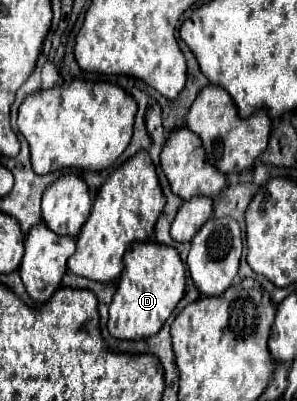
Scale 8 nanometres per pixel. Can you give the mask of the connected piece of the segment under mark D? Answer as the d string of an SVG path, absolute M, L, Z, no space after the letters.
M137 242L125 252L125 270L121 272L117 292L109 306L111 336L123 340L141 340L157 334L173 314L185 294L185 266L175 248L157 242Z

